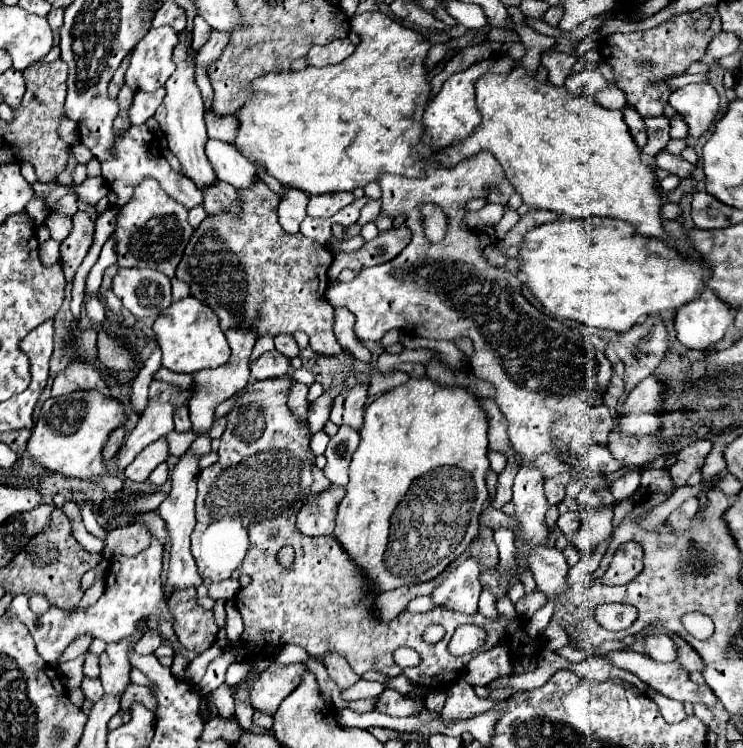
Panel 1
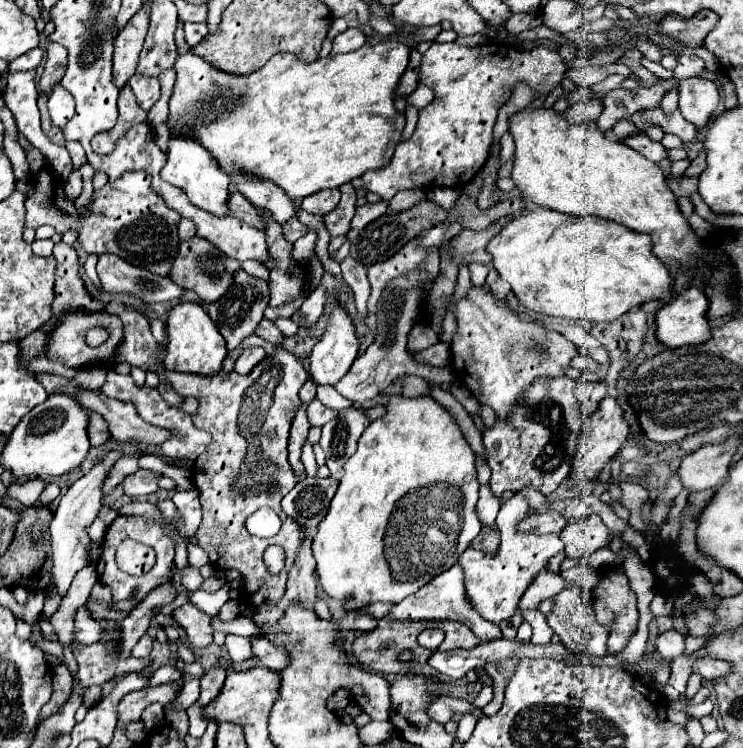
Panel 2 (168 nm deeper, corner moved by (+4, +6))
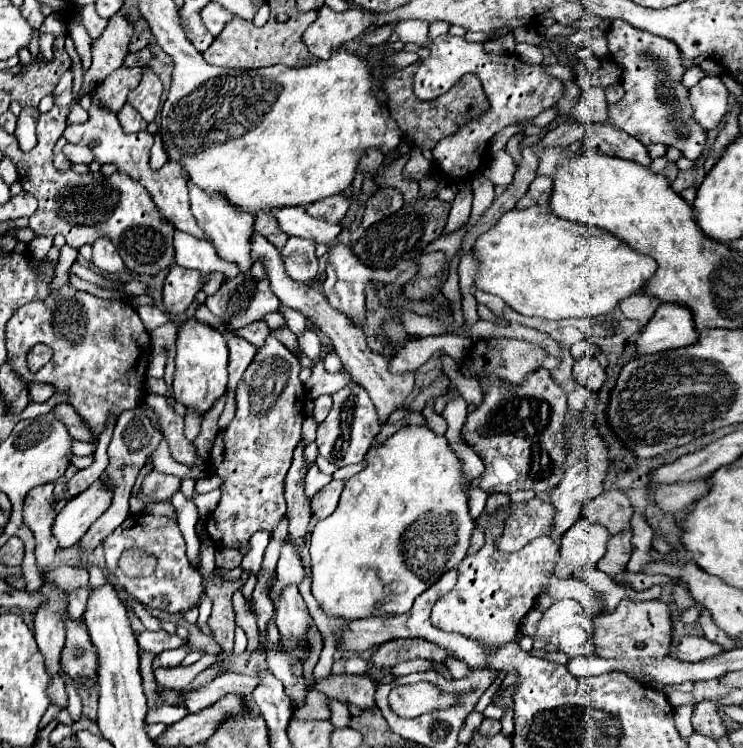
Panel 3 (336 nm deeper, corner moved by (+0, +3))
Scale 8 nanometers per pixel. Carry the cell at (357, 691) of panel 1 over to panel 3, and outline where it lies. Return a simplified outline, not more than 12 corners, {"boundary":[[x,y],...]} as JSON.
{"boundary":[[312,690],[296,710],[300,720],[330,718],[328,698]]}

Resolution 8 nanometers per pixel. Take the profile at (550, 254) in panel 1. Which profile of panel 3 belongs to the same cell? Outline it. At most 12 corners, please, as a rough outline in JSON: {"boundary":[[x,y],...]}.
{"boundary":[[538,204],[480,234],[476,290],[548,320],[608,314],[656,272]]}

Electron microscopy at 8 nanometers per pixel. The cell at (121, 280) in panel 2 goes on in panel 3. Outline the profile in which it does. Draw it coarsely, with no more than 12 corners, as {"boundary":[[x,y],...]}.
{"boundary":[[110,238],[92,244],[92,264],[104,272],[126,268]]}

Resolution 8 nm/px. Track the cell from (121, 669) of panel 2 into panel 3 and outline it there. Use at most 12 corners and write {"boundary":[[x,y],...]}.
{"boundary":[[184,644],[176,650],[160,652],[152,668],[176,668],[190,652]]}

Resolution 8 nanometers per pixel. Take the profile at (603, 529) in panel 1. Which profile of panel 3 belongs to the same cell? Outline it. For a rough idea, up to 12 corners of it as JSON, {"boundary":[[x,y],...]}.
{"boundary":[[580,518],[560,538],[554,576],[594,568],[606,552],[604,526]]}

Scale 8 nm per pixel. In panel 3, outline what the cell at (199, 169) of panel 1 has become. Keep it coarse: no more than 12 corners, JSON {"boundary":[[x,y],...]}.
{"boundary":[[188,182],[196,224],[222,260],[252,266],[254,216]]}

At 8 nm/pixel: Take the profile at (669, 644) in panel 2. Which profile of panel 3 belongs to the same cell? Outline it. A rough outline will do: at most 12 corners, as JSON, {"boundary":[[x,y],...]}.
{"boundary":[[686,636],[676,648],[682,662],[700,662],[724,648],[704,636]]}

